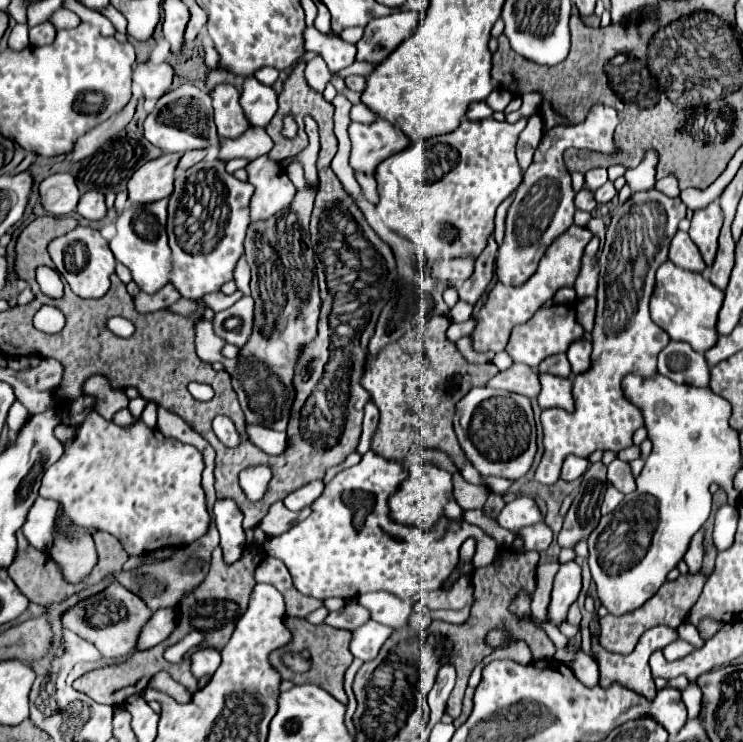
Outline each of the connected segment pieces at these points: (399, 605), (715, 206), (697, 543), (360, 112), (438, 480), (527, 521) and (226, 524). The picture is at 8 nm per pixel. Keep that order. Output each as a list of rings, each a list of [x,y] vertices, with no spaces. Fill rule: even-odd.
[[[367,592],[357,598],[361,606],[371,612],[371,618],[393,628],[403,628],[409,624],[411,610],[409,606],[389,592]]]
[[[711,202],[707,208],[695,210],[695,214],[691,218],[689,236],[701,250],[707,266],[713,264],[721,226],[723,226],[723,212],[721,212],[719,202]]]
[[[699,530],[695,536],[693,536],[693,542],[685,554],[685,562],[689,564],[689,572],[699,572],[701,570],[701,562],[703,562],[703,534],[705,530]]]
[[[363,103],[353,105],[350,112],[351,120],[361,123],[372,123],[377,116]]]
[[[421,464],[405,468],[405,478],[401,486],[389,496],[389,518],[403,526],[417,526],[421,530],[431,530],[445,516],[445,502],[453,498],[453,476],[439,468],[437,464]]]
[[[517,498],[513,502],[509,502],[497,516],[499,526],[517,532],[523,526],[533,526],[543,522],[543,514],[539,510],[539,506],[531,500],[531,498]]]
[[[233,500],[215,502],[215,522],[221,534],[221,548],[225,562],[235,562],[241,556],[241,546],[245,546],[245,530],[241,528],[243,514]]]

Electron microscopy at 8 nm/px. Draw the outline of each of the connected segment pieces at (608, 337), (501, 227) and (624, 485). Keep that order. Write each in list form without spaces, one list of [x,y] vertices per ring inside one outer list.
[[[645,190],[635,192],[623,206],[611,210],[611,222],[607,226],[607,240],[599,254],[601,264],[601,278],[599,278],[599,292],[597,292],[597,318],[593,330],[593,370],[589,374],[579,374],[573,378],[573,398],[575,398],[575,412],[569,414],[559,408],[543,410],[541,424],[543,424],[543,458],[537,466],[535,478],[543,484],[555,484],[559,480],[559,470],[565,456],[575,454],[579,458],[589,458],[595,450],[611,450],[621,452],[623,448],[633,446],[633,432],[643,426],[643,414],[631,400],[625,398],[621,380],[627,374],[639,374],[651,378],[657,374],[657,354],[671,342],[669,334],[661,330],[649,318],[649,298],[655,288],[655,272],[667,260],[667,250],[671,238],[677,234],[679,222],[685,218],[687,206],[681,198],[669,198],[659,190]]]
[[[515,191],[507,199],[505,199],[496,210],[495,228],[493,235],[499,246],[503,243],[505,232],[505,217],[507,214],[507,210],[514,199],[514,196]]]
[[[615,458],[607,468],[609,468],[607,478],[611,480],[611,484],[613,484],[619,492],[629,494],[629,492],[635,490],[635,478],[631,476],[631,470],[629,470],[629,464],[627,464],[627,462]]]

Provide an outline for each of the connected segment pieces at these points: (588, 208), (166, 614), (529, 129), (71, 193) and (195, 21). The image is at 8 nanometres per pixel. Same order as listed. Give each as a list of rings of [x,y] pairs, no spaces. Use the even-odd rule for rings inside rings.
[[[583,188],[581,192],[577,192],[577,196],[575,196],[575,206],[577,206],[579,210],[583,210],[583,212],[593,212],[593,210],[597,208],[597,202],[595,202],[595,198],[593,198],[593,192],[587,190],[587,188]]]
[[[165,608],[165,610],[153,612],[149,626],[145,626],[145,630],[141,632],[136,651],[148,650],[157,646],[159,642],[167,640],[169,634],[175,630],[175,626],[177,626],[177,610],[175,608]]]
[[[533,114],[525,126],[525,130],[519,134],[517,141],[517,160],[521,170],[527,170],[533,162],[533,154],[541,142],[543,136],[543,122],[539,114]]]
[[[53,174],[39,186],[41,204],[53,216],[67,216],[77,210],[81,194],[71,174]]]
[[[187,2],[187,6],[189,6],[189,12],[191,12],[191,20],[189,20],[187,30],[185,30],[185,40],[189,42],[207,24],[207,10],[203,6],[199,6],[197,2]]]

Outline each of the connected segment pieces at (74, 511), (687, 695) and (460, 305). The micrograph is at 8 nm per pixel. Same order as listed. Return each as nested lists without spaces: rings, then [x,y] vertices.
[[[91,412],[83,420],[77,438],[69,446],[65,446],[65,454],[43,474],[39,496],[51,498],[51,500],[59,502],[63,506],[63,512],[69,518],[73,518],[73,522],[77,522],[79,526],[93,526],[97,530],[113,534],[121,542],[123,550],[129,556],[143,556],[143,554],[159,550],[159,548],[179,548],[179,546],[191,544],[191,542],[195,542],[197,538],[201,538],[207,532],[207,528],[209,528],[209,514],[207,514],[207,508],[205,508],[205,494],[203,494],[203,488],[201,488],[201,472],[203,472],[203,456],[201,456],[201,452],[197,448],[193,448],[189,444],[181,444],[175,438],[165,438],[157,428],[147,428],[143,422],[137,422],[131,428],[119,428],[113,422],[109,422],[103,416],[99,416],[97,412]]]
[[[689,684],[687,688],[681,690],[681,700],[685,702],[687,710],[689,710],[689,718],[695,718],[697,712],[701,712],[701,690],[695,684]]]
[[[457,302],[457,306],[449,312],[449,318],[451,320],[469,320],[471,318],[471,312],[473,312],[473,308],[467,304],[467,302]]]

